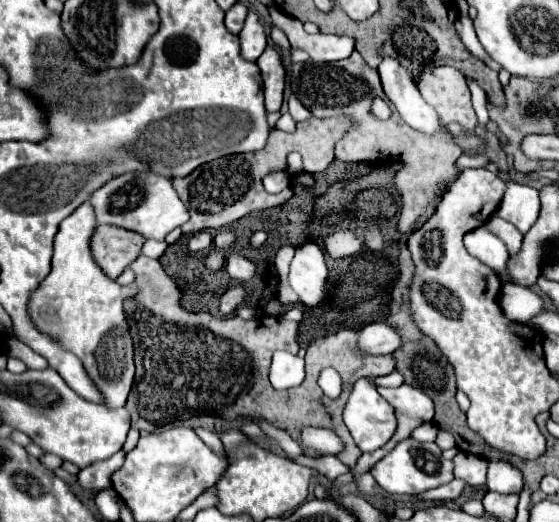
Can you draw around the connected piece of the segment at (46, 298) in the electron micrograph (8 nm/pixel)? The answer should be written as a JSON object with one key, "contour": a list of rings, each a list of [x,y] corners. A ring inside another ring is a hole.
{"contour":[[[90,202],[80,204],[62,224],[54,238],[52,270],[30,298],[30,314],[40,330],[72,350],[102,390],[108,408],[124,406],[134,380],[134,342],[124,312],[124,300],[136,296],[136,286],[120,286],[110,280],[90,252],[96,216]]]}

